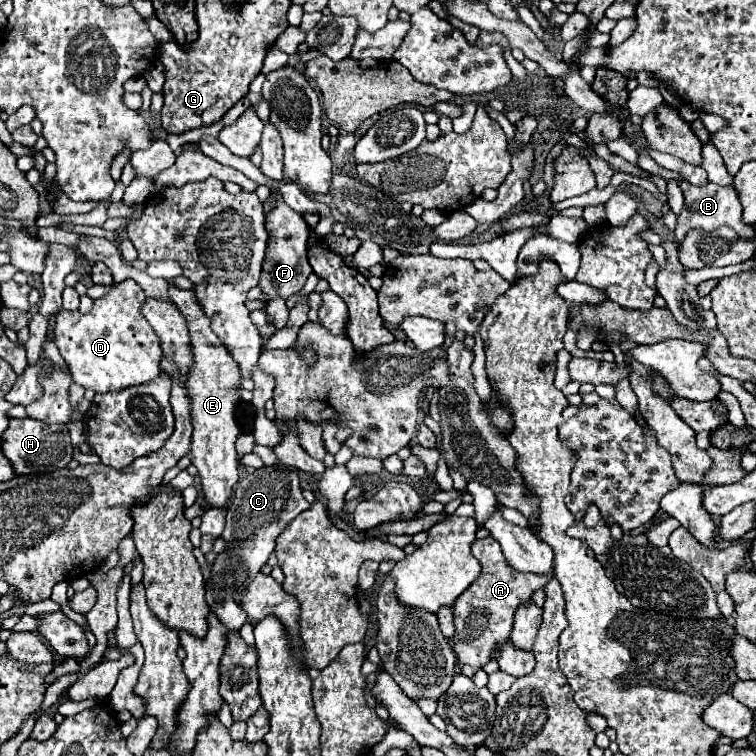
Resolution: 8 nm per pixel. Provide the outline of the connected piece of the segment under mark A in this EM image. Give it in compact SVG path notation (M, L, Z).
M493 537L477 539L473 543L473 555L483 565L483 571L477 581L473 581L461 597L457 597L453 611L455 611L455 637L453 637L453 649L457 655L457 661L463 665L463 675L473 677L487 661L491 661L495 649L499 643L509 639L511 627L513 627L513 609L521 605L521 601L531 601L531 593L535 589L541 589L549 579L553 579L553 571L545 575L535 573L519 573L515 571L501 553L499 543Z

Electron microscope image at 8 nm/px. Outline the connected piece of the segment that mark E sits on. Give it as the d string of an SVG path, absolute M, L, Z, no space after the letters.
M173 279L169 283L169 301L181 311L187 321L191 335L191 351L193 363L189 367L187 381L187 397L191 399L191 423L193 423L193 441L191 441L191 463L199 469L205 501L213 507L225 507L231 501L233 487L239 481L239 461L235 451L235 441L239 437L239 425L235 421L235 407L241 401L237 393L241 385L241 369L237 361L231 357L229 349L221 343L221 339L211 331L211 321L203 313L195 291L177 289Z

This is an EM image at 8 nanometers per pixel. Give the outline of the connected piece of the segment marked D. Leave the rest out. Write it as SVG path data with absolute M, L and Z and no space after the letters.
M127 279L115 283L107 295L95 299L89 313L65 309L57 313L55 345L77 385L103 393L143 385L159 375L159 359L163 355L161 341L153 327L141 317L141 301L145 301L143 289L133 279Z

